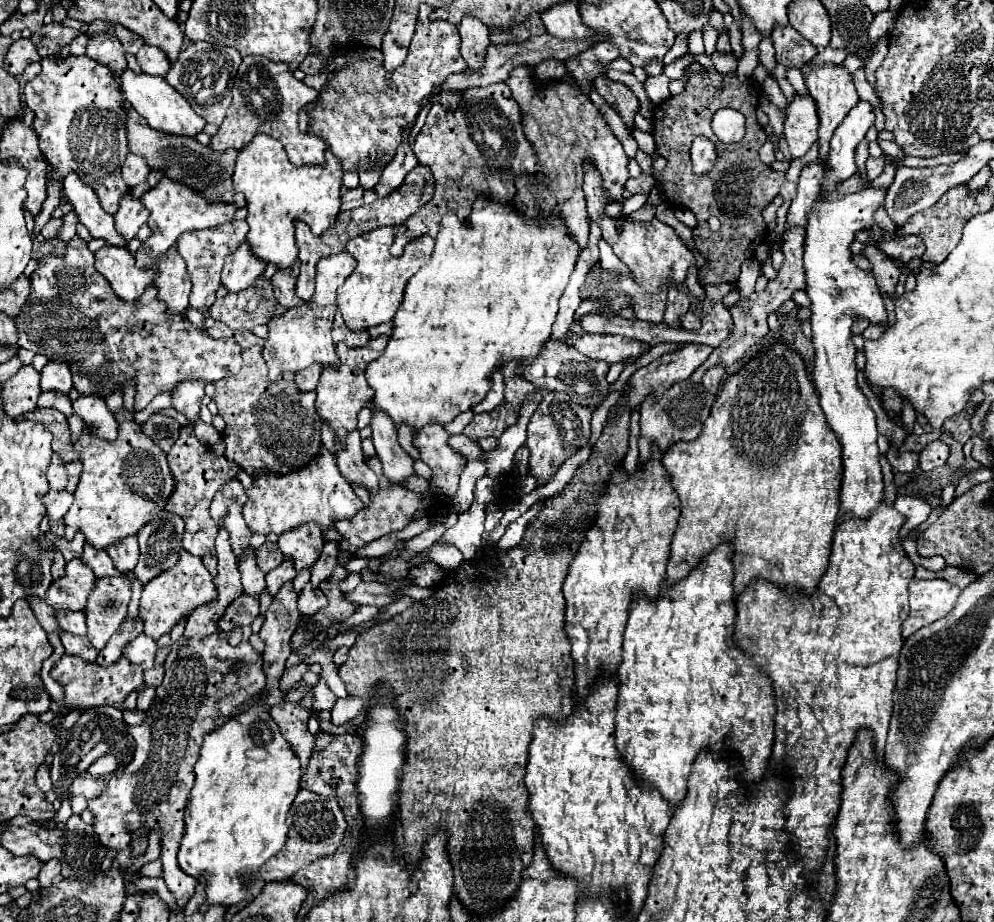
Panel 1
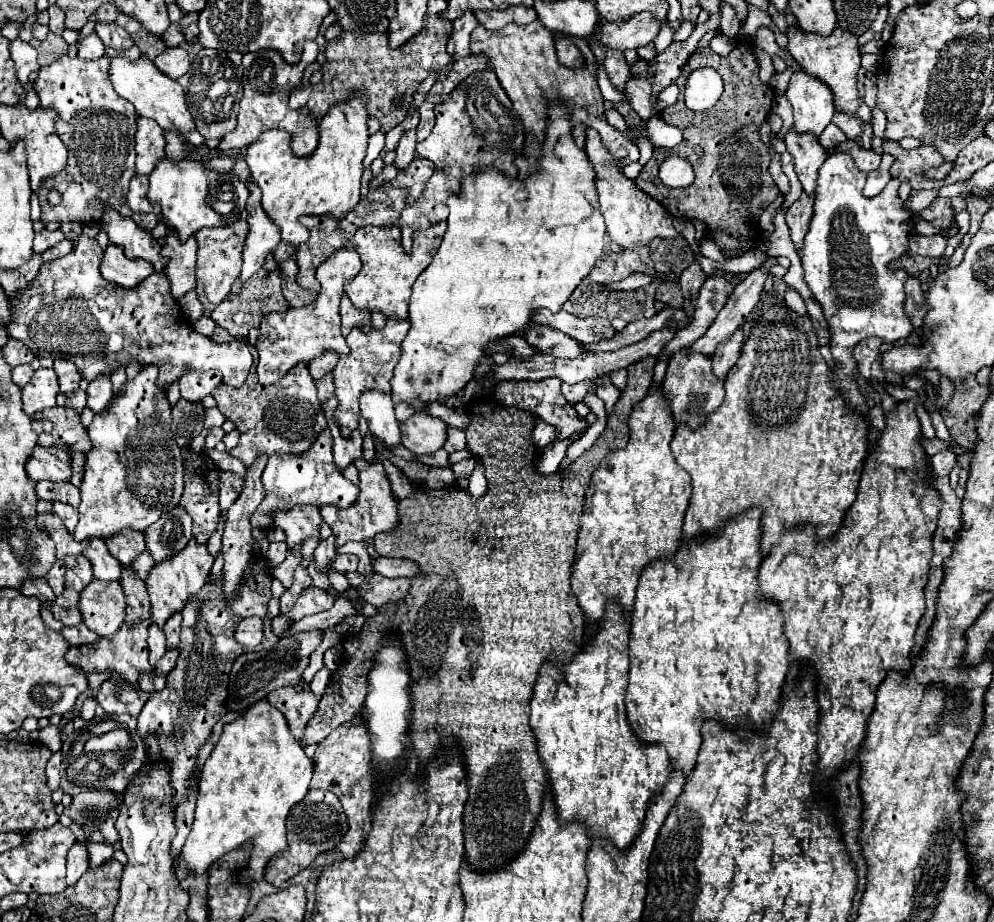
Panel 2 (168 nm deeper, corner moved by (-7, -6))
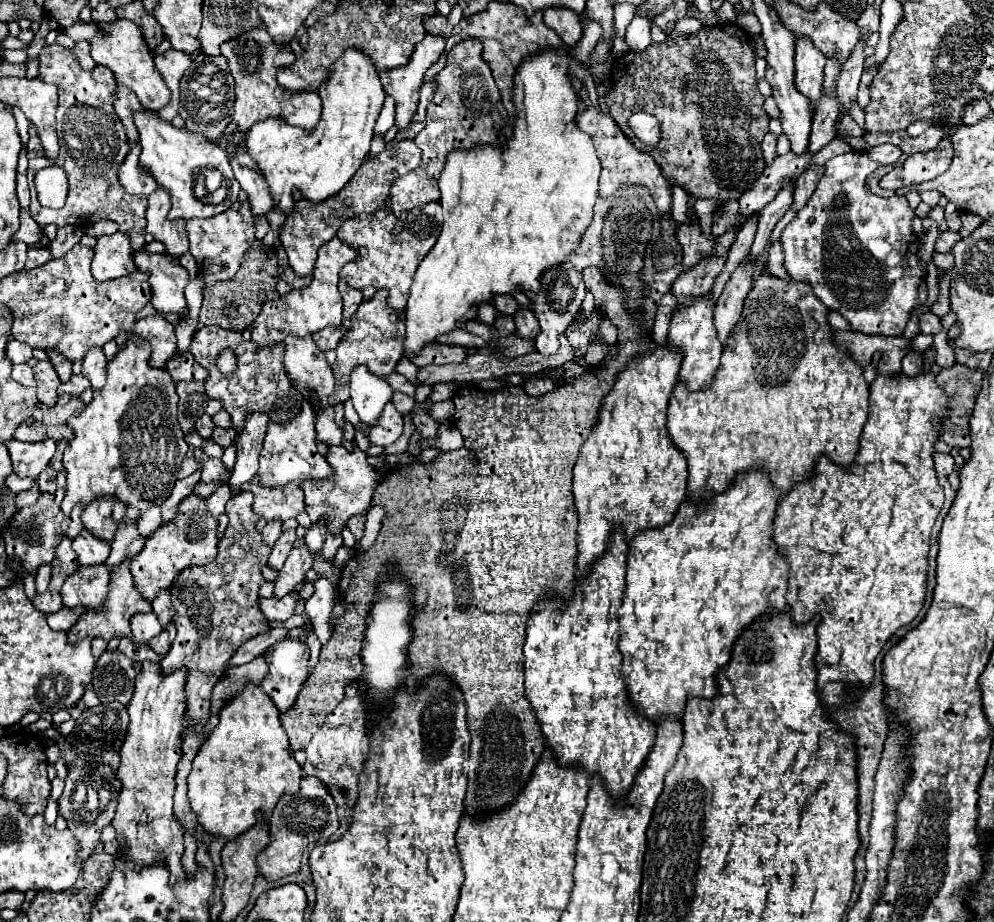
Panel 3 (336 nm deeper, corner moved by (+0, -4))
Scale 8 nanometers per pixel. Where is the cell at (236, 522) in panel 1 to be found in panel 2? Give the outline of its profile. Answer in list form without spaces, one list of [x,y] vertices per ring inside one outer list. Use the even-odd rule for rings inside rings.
[[[220,472],[218,482],[220,482],[220,510],[226,512],[240,496],[242,478],[234,472]]]

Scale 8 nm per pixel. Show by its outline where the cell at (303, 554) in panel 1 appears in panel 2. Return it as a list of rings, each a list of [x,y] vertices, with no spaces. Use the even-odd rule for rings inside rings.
[[[296,506],[290,510],[270,510],[268,512],[274,518],[274,526],[280,526],[286,532],[286,544],[288,548],[294,548],[294,544],[302,544],[304,538],[316,536],[318,528],[322,524],[322,516],[316,506]]]

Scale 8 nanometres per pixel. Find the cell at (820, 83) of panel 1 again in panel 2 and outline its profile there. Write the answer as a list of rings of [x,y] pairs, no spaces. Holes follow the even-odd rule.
[[[794,26],[794,28],[788,28],[788,40],[790,40],[788,50],[792,58],[796,58],[796,62],[808,74],[820,78],[824,84],[830,86],[830,90],[834,92],[836,108],[846,114],[854,114],[858,110],[858,88],[856,88],[856,74],[860,68],[858,36],[842,28],[834,28],[830,36],[820,36],[820,34],[804,32],[800,26]]]

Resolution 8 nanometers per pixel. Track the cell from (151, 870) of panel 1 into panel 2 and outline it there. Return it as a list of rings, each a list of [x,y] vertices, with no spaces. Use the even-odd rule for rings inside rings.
[[[268,700],[256,702],[240,718],[224,724],[224,732],[202,768],[194,826],[176,857],[178,880],[191,871],[206,872],[214,860],[252,840],[254,850],[240,878],[248,884],[258,882],[270,856],[286,848],[286,816],[306,796],[310,778],[312,760],[290,734],[286,718]]]

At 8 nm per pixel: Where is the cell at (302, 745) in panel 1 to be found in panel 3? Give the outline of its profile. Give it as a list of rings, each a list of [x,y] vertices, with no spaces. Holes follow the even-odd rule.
[[[285,638],[265,652],[269,674],[261,682],[261,690],[273,704],[287,712],[299,698],[299,690],[307,680],[309,648],[297,638]]]

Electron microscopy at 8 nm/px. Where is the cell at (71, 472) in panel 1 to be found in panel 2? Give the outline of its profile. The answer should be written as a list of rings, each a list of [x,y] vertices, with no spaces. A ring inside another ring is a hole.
[[[72,452],[72,454],[70,454],[70,466],[72,466],[72,476],[70,476],[70,482],[72,482],[74,486],[80,486],[80,480],[82,480],[82,470],[84,470],[84,454]]]

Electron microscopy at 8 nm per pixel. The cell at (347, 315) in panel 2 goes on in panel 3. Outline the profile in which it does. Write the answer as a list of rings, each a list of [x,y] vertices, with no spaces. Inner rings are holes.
[[[343,280],[339,282],[339,292],[341,292],[341,298],[343,298],[343,326],[349,328],[349,326],[351,326],[349,316],[355,314],[355,310],[359,308],[363,296],[361,296],[361,290],[353,290],[353,288],[349,288]]]

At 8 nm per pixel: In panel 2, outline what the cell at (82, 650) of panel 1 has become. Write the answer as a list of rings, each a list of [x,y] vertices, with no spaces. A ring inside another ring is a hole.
[[[76,624],[76,626],[64,626],[60,630],[60,634],[72,644],[72,646],[82,646],[82,644],[92,644],[98,634],[92,632],[90,628],[86,628],[86,624]]]

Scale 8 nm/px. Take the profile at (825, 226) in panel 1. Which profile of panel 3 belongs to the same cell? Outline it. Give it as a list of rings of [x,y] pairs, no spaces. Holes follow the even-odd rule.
[[[865,152],[843,154],[827,160],[825,174],[819,180],[817,190],[813,192],[805,208],[799,210],[793,222],[787,224],[781,232],[781,246],[785,254],[785,268],[791,278],[807,282],[813,288],[815,296],[829,310],[839,312],[849,322],[851,330],[864,334],[903,336],[909,312],[917,302],[917,284],[925,270],[917,258],[919,240],[911,228],[915,212],[907,206],[907,198],[881,198],[865,190],[867,176],[877,168],[879,164],[869,160]]]

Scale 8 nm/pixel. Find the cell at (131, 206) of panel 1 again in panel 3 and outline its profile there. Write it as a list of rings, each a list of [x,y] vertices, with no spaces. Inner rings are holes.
[[[131,144],[131,150],[119,168],[119,182],[127,194],[147,198],[157,190],[157,184],[145,170],[141,170],[139,154],[141,154],[139,144]]]

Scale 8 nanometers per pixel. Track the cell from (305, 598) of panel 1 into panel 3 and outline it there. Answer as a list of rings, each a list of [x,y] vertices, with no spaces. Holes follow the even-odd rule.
[[[291,592],[285,598],[259,598],[259,608],[271,622],[285,622],[295,614],[295,606],[301,600],[299,592]]]

